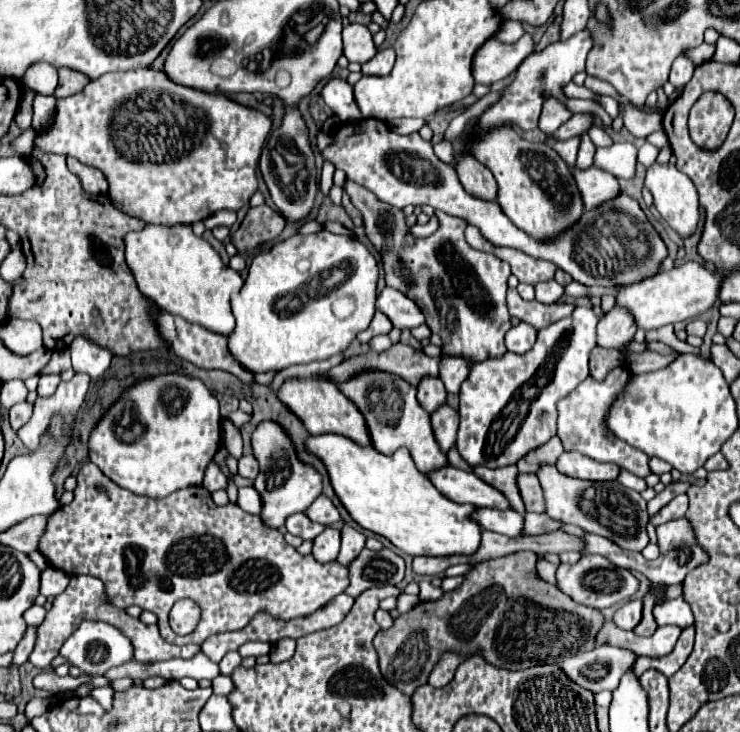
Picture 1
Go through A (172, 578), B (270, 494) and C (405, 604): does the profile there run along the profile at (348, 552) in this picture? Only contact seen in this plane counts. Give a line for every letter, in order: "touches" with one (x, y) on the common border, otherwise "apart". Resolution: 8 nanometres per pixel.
A: touches (341, 565)
B: apart
C: apart

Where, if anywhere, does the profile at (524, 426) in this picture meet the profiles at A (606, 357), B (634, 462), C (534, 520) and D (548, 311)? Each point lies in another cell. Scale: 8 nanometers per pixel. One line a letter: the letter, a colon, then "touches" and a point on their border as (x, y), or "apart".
A: touches (588, 359)
B: touches (560, 401)
C: apart
D: touches (558, 320)

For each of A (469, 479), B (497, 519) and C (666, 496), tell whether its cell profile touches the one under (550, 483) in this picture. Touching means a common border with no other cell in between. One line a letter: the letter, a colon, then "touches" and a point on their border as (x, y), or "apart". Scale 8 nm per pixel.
A: apart
B: apart
C: touches (647, 509)

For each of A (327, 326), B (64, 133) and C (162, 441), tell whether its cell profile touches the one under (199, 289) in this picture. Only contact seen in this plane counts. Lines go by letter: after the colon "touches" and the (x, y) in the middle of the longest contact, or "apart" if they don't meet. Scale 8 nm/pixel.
A: touches (231, 308)
B: touches (169, 226)
C: apart

